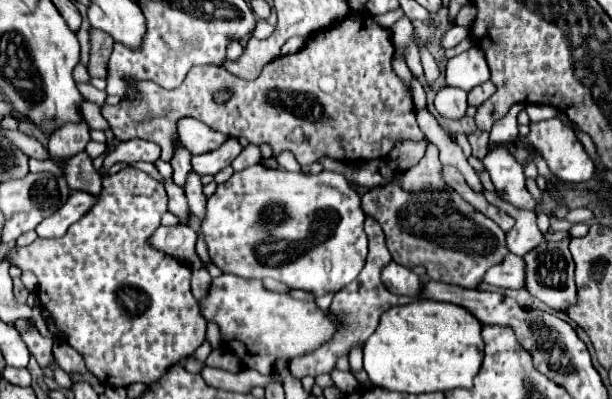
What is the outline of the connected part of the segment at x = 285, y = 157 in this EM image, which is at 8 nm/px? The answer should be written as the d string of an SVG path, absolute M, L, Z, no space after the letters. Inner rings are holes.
M284 151L276 157L277 162L286 171L299 172L301 171L301 166L298 164L294 155L289 151Z

